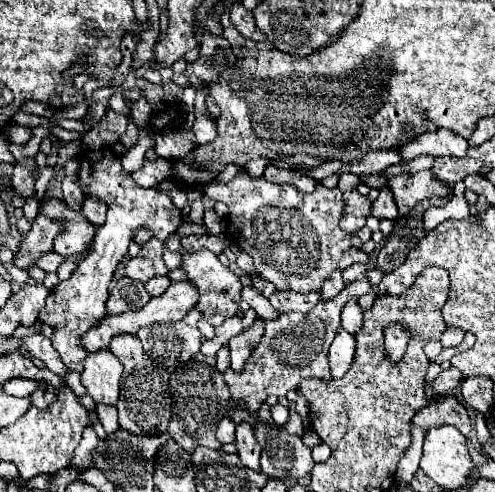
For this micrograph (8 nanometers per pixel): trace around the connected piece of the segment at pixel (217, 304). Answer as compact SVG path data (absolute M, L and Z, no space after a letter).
M202 248L198 252L184 252L184 264L182 268L188 272L188 280L198 288L200 300L198 300L198 310L204 314L204 320L208 320L212 326L220 326L226 318L238 314L240 306L240 292L242 292L242 282L240 276L236 276L228 266L224 266L216 254L210 250Z

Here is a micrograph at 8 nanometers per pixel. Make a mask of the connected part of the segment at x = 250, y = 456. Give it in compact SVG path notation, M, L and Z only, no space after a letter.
M240 424L236 428L236 448L238 458L244 466L252 470L260 470L260 444L254 438L254 428L250 424Z

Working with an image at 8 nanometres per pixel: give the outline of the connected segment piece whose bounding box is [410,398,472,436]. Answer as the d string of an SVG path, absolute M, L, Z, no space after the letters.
M454 398L434 400L410 420L410 426L418 426L424 432L430 428L438 428L442 424L450 424L450 426L458 428L464 436L470 434L470 426L472 426L466 408L462 404L458 404Z

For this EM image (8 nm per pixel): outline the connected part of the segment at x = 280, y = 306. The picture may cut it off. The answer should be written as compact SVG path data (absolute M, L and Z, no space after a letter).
M280 290L280 292L274 292L270 296L270 302L278 312L292 312L292 310L308 312L310 308L314 308L320 302L320 294L318 292L298 294L294 290L286 290L286 292Z

